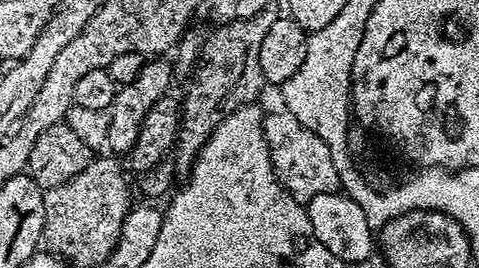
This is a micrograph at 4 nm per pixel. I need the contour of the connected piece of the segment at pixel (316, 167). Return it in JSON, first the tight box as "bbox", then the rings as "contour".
{"bbox":[263,108,341,204],"contour":[[[278,108],[266,115],[263,119],[263,132],[267,136],[267,145],[276,155],[283,157],[283,170],[281,166],[281,181],[283,187],[294,196],[296,200],[306,204],[318,193],[333,193],[341,186],[341,179],[337,168],[333,164],[333,156],[321,140],[297,116],[290,114],[286,108]]]}

